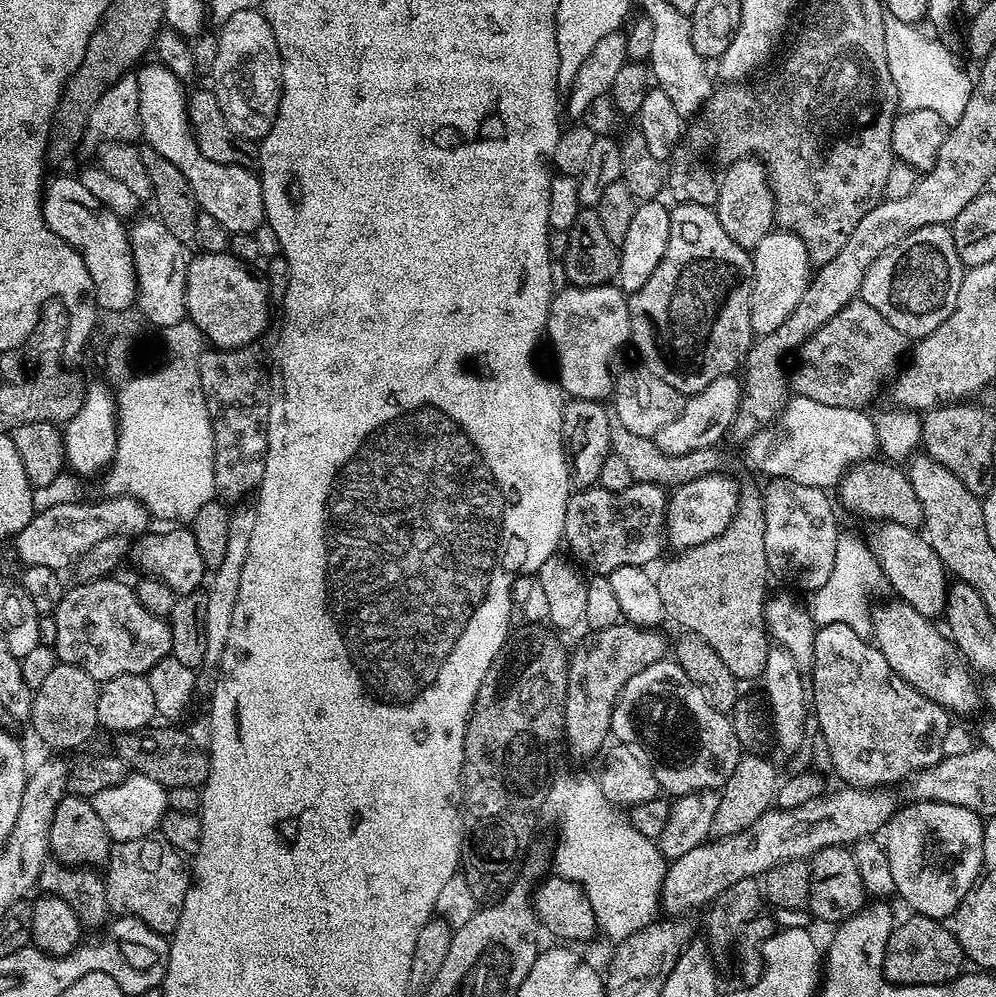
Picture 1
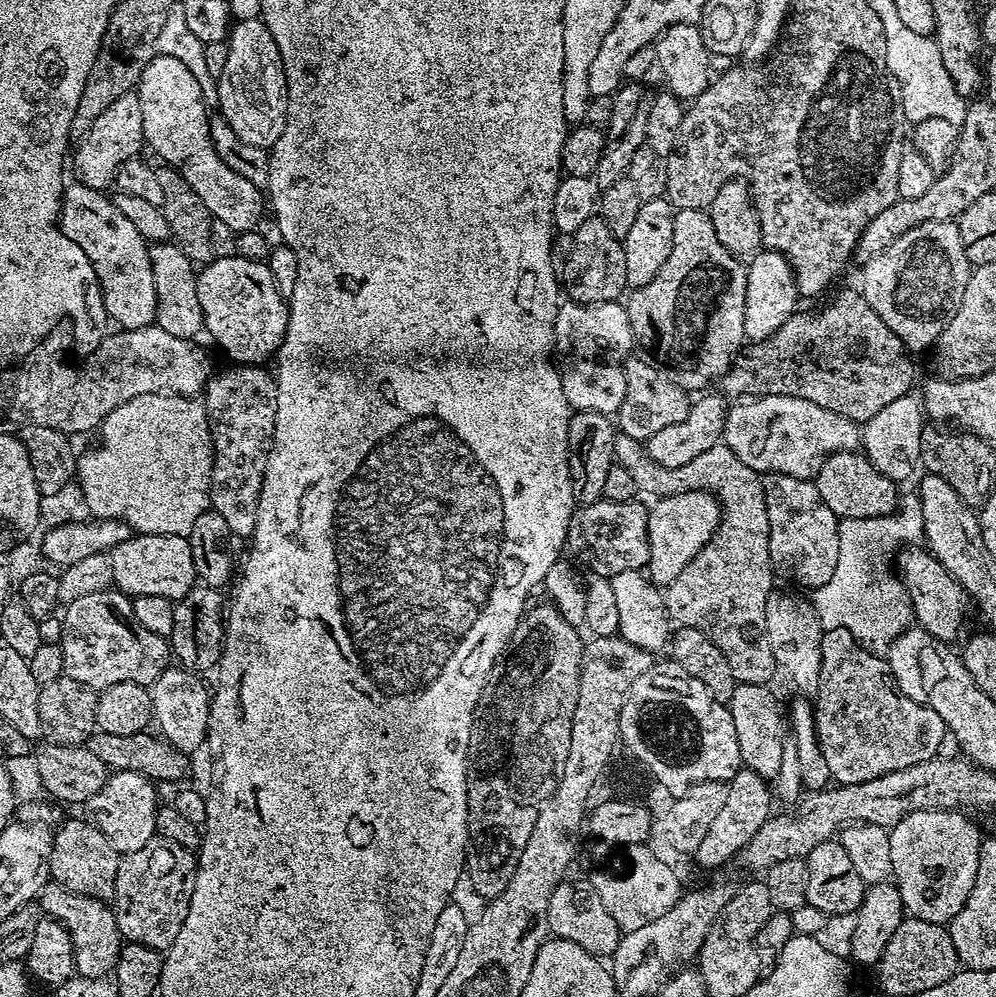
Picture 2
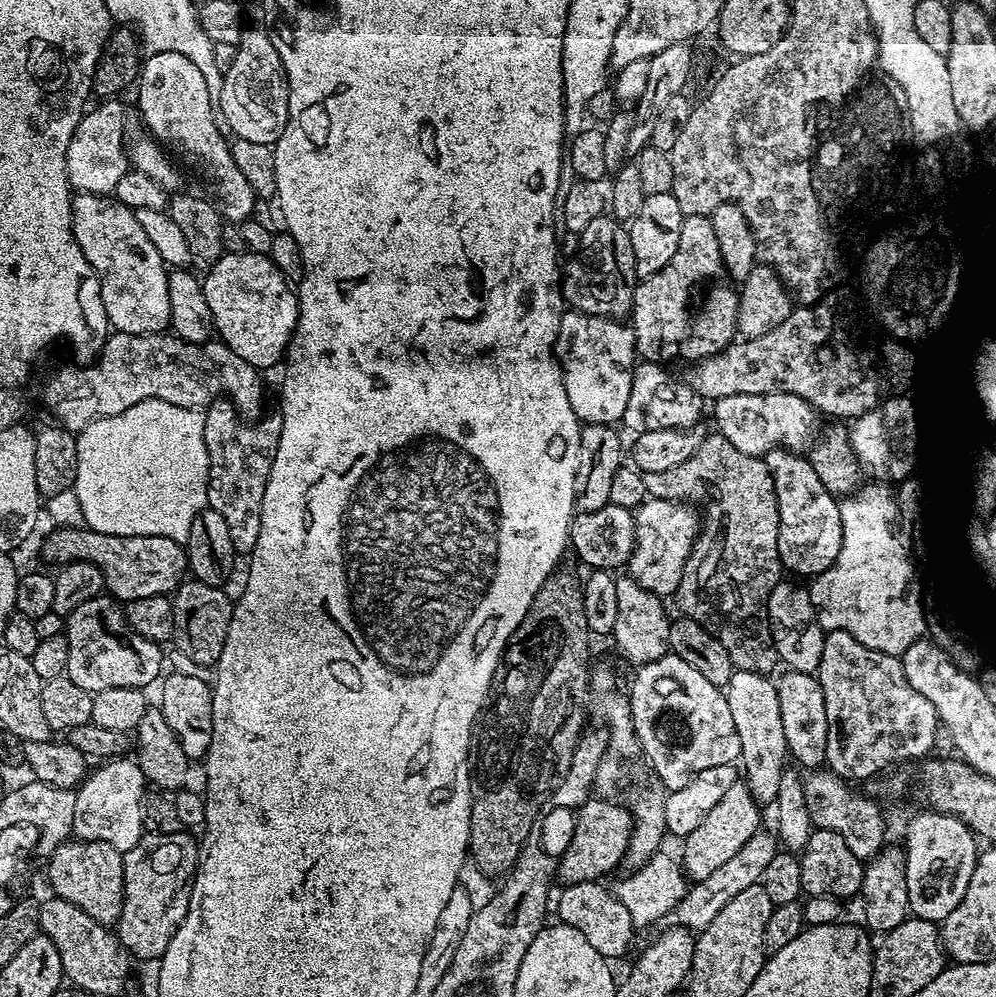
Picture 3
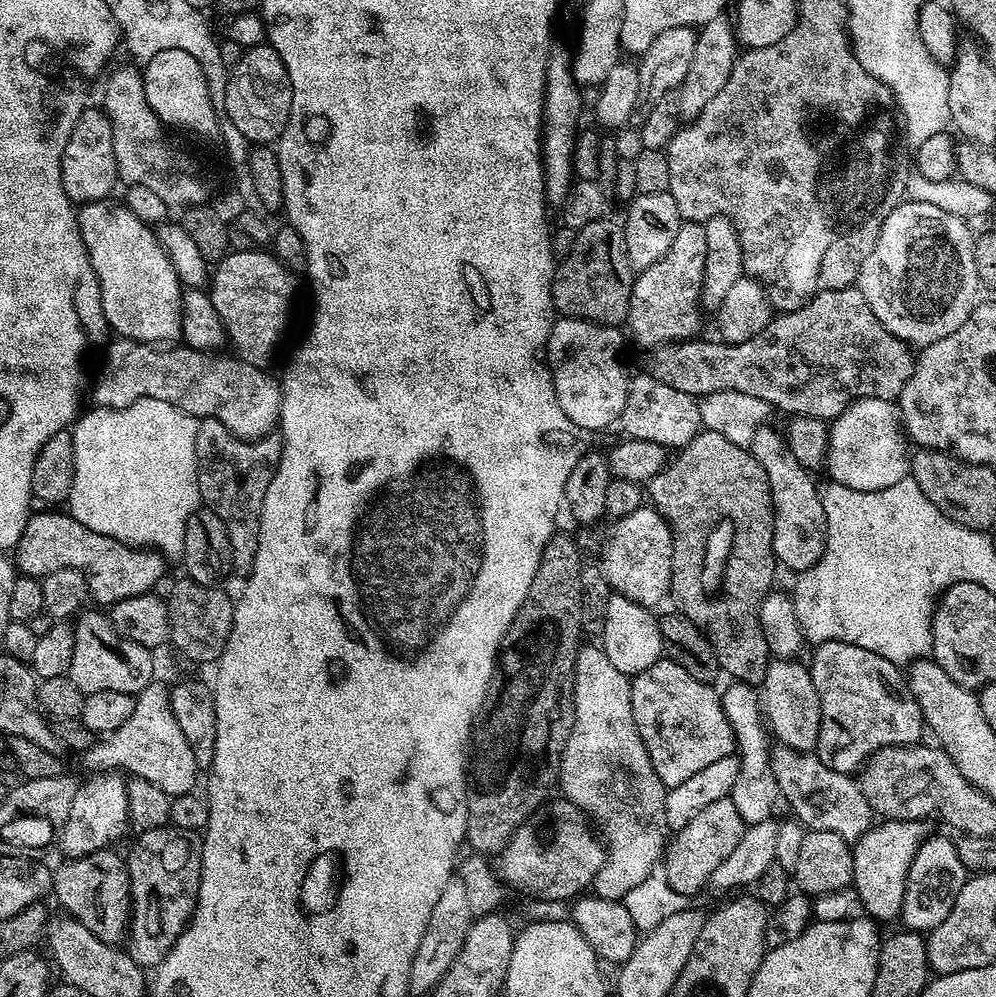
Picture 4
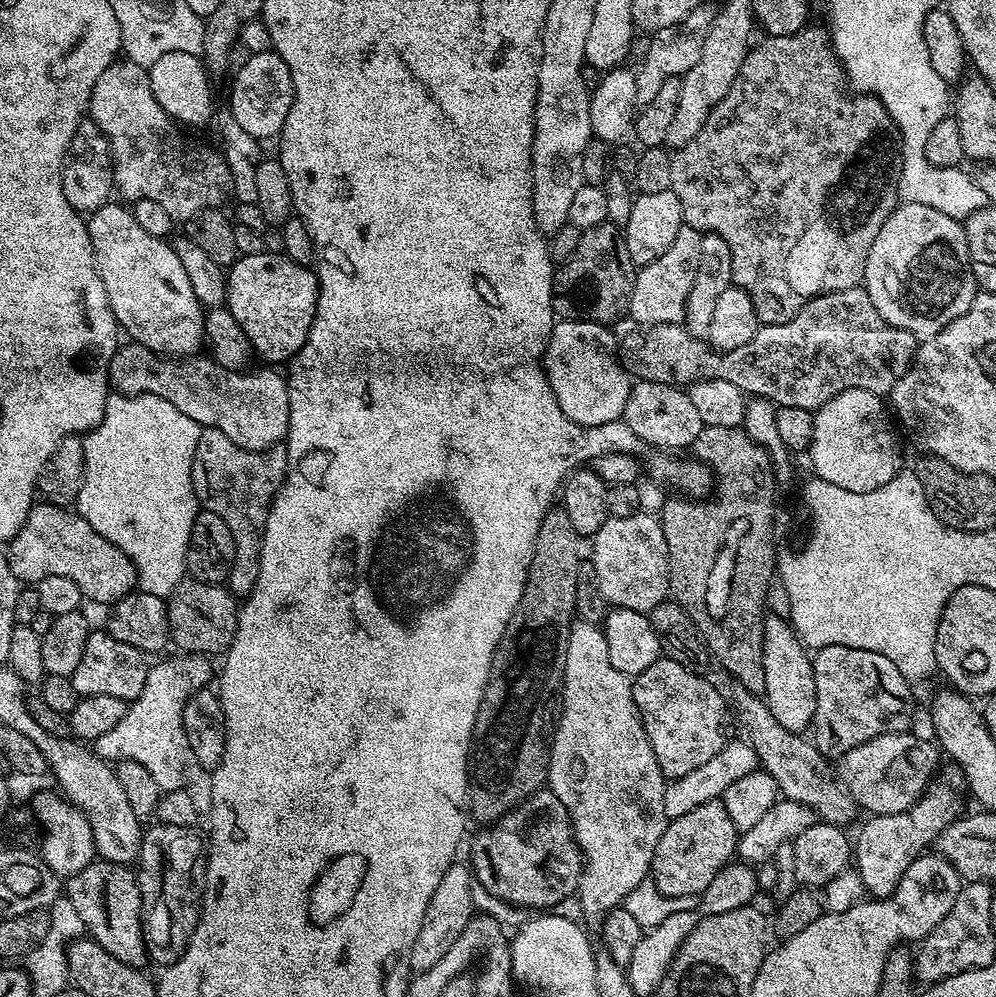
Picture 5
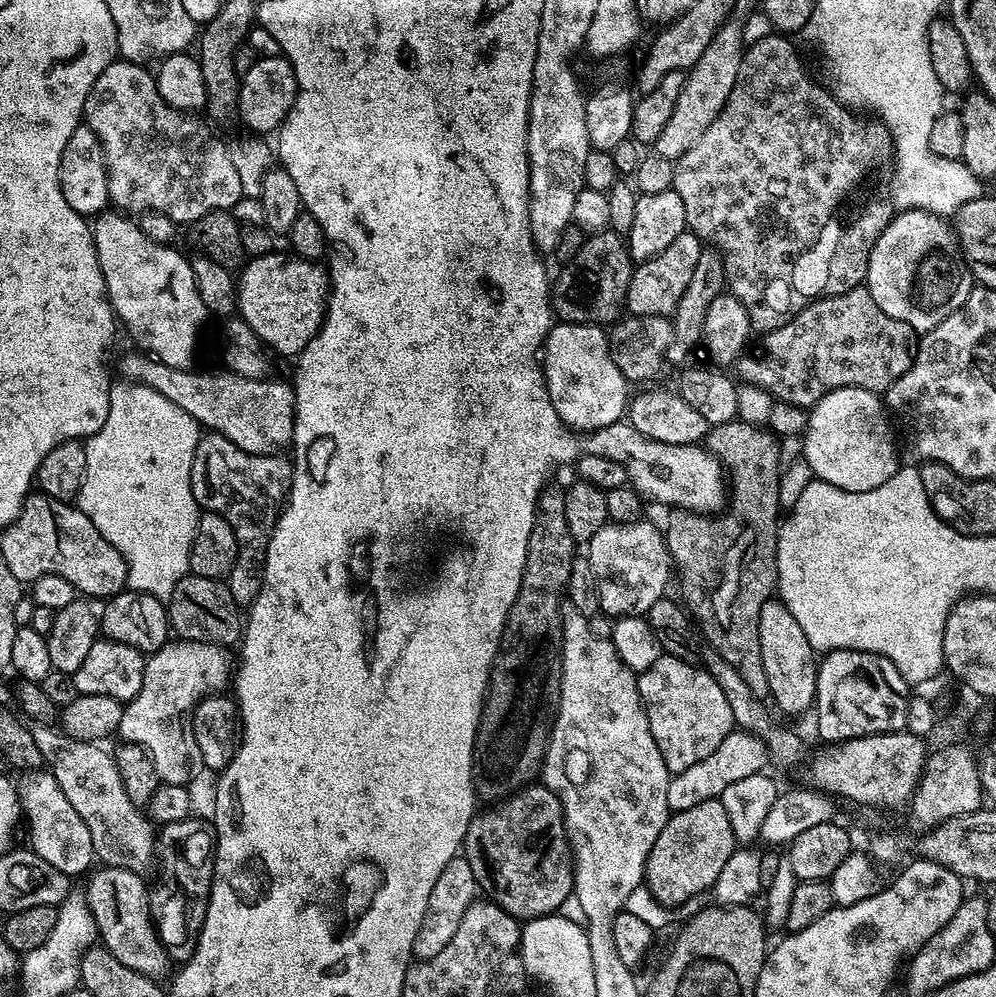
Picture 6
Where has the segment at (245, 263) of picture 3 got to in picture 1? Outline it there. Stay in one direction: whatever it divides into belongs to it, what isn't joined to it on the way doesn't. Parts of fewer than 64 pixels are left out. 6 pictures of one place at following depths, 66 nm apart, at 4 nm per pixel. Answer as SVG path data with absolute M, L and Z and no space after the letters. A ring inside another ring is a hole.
M200 252L188 262L186 274L187 319L209 345L217 349L248 348L268 324L268 285L244 261L228 252Z

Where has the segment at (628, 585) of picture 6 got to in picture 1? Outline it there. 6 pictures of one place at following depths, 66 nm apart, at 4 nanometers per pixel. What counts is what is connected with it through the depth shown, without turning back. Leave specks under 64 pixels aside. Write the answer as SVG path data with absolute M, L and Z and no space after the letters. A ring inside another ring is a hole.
M722 474L703 476L684 483L673 489L665 505L665 537L668 543L678 549L686 551L694 545L701 545L716 538L725 530L732 520L738 502L738 490L736 486Z

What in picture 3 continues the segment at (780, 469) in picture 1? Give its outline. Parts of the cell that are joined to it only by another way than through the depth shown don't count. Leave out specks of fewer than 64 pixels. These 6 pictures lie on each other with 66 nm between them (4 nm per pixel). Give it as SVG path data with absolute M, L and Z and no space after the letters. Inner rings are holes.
M730 394L711 405L716 419L715 431L742 454L763 458L768 451L784 449L803 453L818 435L818 413L808 403L792 394Z

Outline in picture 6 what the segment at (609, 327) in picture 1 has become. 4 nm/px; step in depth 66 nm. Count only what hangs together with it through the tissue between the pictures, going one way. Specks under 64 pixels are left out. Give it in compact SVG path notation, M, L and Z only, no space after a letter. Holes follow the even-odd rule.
M556 322L542 349L544 381L563 424L580 434L597 432L602 426L621 423L630 404L629 381L614 366L608 349L608 332L598 324Z

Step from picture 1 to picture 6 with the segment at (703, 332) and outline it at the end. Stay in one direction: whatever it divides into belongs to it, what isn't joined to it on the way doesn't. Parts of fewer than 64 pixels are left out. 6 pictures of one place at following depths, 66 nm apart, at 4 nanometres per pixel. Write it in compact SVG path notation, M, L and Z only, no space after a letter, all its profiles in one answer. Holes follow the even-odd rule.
M685 230L654 258L637 263L632 269L626 308L634 316L666 316L671 317L676 311L682 294L686 294L686 286L690 286L690 277L694 275L694 265L698 263L698 254L702 242L693 232Z

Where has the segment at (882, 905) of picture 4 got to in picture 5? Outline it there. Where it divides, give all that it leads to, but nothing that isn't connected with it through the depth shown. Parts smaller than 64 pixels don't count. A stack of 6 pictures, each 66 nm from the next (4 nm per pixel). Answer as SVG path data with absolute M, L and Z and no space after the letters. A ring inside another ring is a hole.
M952 766L945 780L933 779L918 801L909 812L902 814L886 814L885 816L869 815L868 821L860 828L860 837L854 840L854 868L859 873L859 883L864 885L864 891L872 898L887 898L896 892L896 887L906 874L906 870L931 845L937 837L946 830L961 815L964 800L960 797L961 790L965 787L966 777L959 767Z

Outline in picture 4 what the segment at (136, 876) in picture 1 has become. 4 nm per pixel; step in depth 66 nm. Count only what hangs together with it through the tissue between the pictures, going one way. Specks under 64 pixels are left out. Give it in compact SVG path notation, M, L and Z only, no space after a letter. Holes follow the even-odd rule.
M172 826L163 830L140 832L132 853L127 853L126 856L129 872L139 874L148 871L148 880L133 879L132 918L126 937L128 957L141 966L152 966L164 959L164 955L180 937L180 933L188 927L192 912L196 908L197 881L193 879L193 869L191 872L190 869L184 868L180 872L178 865L171 864L171 854L164 852L168 844L175 842L176 836L178 836L177 829ZM156 851L164 853L159 856Z

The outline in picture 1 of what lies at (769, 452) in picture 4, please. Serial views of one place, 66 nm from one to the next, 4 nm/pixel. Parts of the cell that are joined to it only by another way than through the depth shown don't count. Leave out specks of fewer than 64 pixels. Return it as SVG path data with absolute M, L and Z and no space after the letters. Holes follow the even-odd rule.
M773 477L763 487L766 514L766 560L769 575L792 584L806 592L813 592L826 584L834 570L837 538L840 529L829 493L822 488L804 487L789 479Z

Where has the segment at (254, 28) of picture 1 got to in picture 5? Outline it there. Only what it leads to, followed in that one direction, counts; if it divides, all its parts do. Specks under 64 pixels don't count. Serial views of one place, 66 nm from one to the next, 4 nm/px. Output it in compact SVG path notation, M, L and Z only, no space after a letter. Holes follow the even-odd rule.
M275 50L264 53L252 53L250 62L246 62L243 70L238 70L232 79L232 101L230 107L234 112L235 121L256 140L267 142L268 139L279 137L284 128L286 114L294 111L292 100L297 99L292 81L290 66Z

